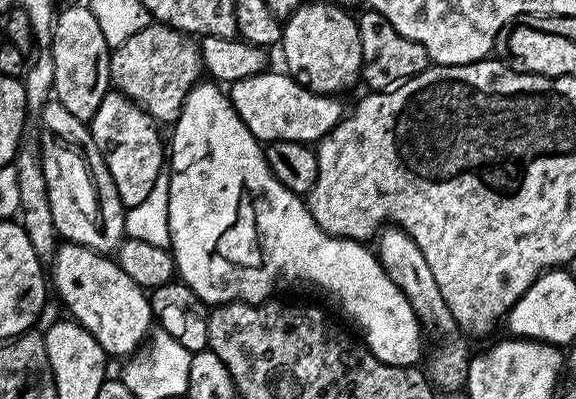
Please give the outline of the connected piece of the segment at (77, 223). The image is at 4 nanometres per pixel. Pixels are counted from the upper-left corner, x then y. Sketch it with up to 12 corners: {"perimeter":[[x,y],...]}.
{"perimeter":[[43,106],[50,211],[61,238],[112,255],[125,240],[92,130]]}

